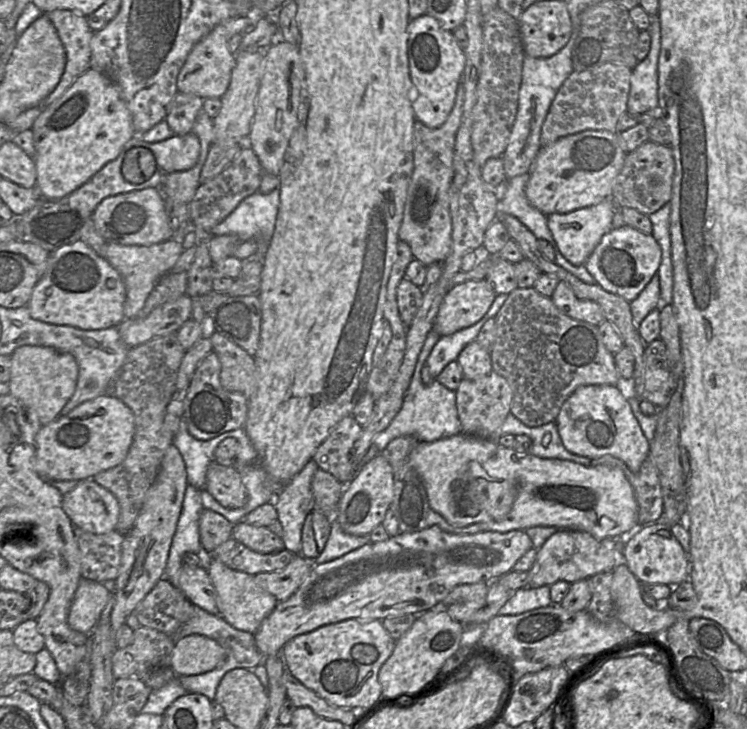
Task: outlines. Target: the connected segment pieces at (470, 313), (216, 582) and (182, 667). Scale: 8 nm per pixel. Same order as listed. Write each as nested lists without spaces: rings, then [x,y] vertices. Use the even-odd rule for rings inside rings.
[[[485,279],[453,286],[439,307],[433,330],[441,337],[476,324],[485,316],[496,295]]]
[[[212,558],[207,573],[216,591],[218,615],[234,628],[254,635],[278,604],[277,599],[265,591],[254,576],[233,570],[217,559]]]
[[[194,634],[175,642],[169,666],[180,676],[203,674],[221,666],[226,651],[213,639]]]

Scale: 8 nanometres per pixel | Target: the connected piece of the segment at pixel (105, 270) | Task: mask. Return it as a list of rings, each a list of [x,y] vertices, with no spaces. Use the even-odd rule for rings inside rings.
[[[82,241],[49,252],[44,270],[33,288],[28,306],[32,318],[83,330],[117,327],[124,321],[126,289],[110,263]]]

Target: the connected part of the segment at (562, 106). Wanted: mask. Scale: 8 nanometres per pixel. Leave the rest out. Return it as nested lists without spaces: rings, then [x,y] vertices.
[[[612,62],[581,72],[573,71],[551,103],[541,128],[541,147],[548,146],[559,138],[586,130],[617,132],[618,121],[627,111],[631,74],[630,68]]]

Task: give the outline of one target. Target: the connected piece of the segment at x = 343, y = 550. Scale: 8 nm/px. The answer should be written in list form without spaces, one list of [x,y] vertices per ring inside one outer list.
[[[333,514],[333,516],[330,519],[330,534],[329,534],[328,540],[325,544],[323,551],[314,560],[309,560],[309,561],[312,561],[313,565],[314,564],[323,564],[323,563],[329,562],[331,560],[334,560],[336,558],[339,558],[370,542],[371,541],[369,540],[369,536],[356,536],[356,535],[351,535],[351,534],[345,533],[342,530],[340,524],[338,523],[336,516],[334,516],[334,514]]]

